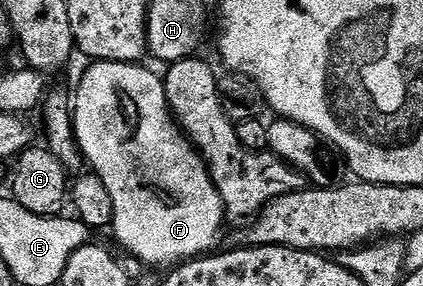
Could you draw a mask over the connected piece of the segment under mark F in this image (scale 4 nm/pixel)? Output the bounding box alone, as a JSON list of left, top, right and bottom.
[71,61,227,268]

